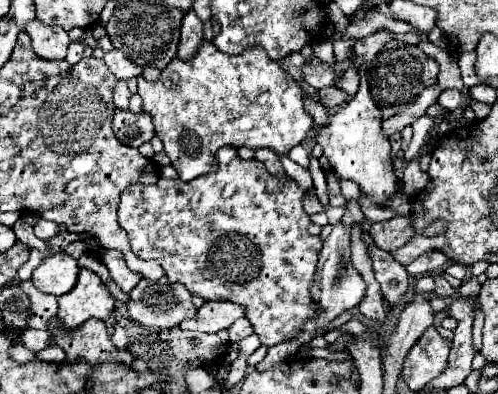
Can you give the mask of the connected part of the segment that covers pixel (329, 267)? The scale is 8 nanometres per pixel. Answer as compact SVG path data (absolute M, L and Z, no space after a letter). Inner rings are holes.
M338 222L332 226L330 236L324 240L324 246L320 250L320 260L318 260L318 270L314 274L314 284L310 288L314 304L320 308L314 318L304 322L304 332L314 332L314 330L328 330L328 326L344 312L356 308L360 300L366 294L366 284L358 270L352 266L350 260L350 226Z

